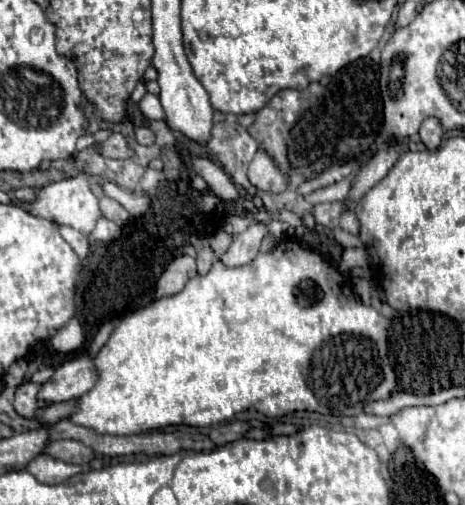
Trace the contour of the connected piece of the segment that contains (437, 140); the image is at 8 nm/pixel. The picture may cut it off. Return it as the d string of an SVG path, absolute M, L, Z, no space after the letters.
M431 117L431 119L423 121L419 135L421 135L421 141L427 149L437 149L443 139L443 127L435 117Z

